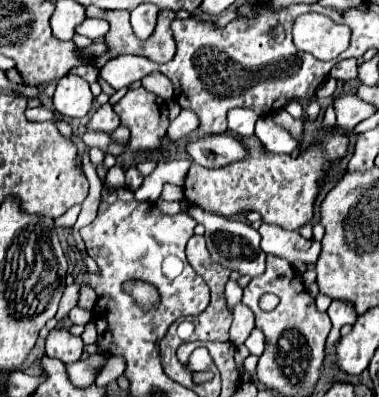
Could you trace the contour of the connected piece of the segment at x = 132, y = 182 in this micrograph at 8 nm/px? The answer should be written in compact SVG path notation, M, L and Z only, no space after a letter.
M131 167L125 172L125 186L131 191L139 189L143 183L143 175L138 171L136 167Z

